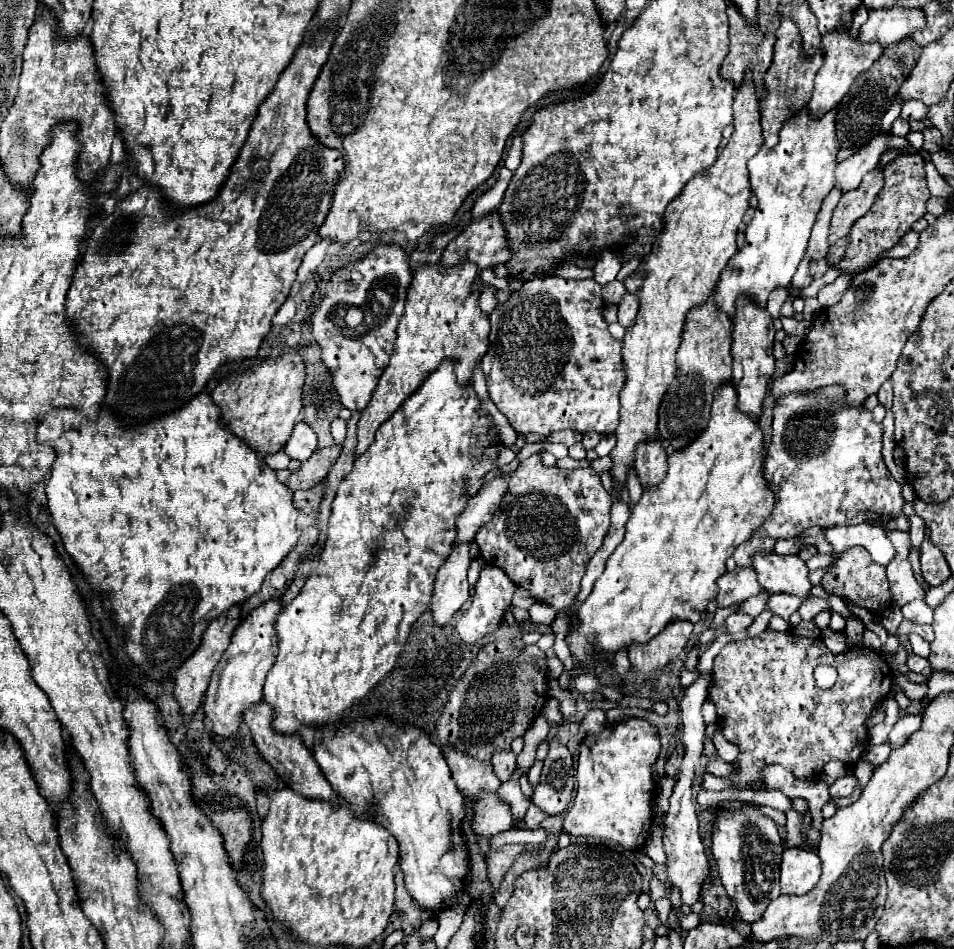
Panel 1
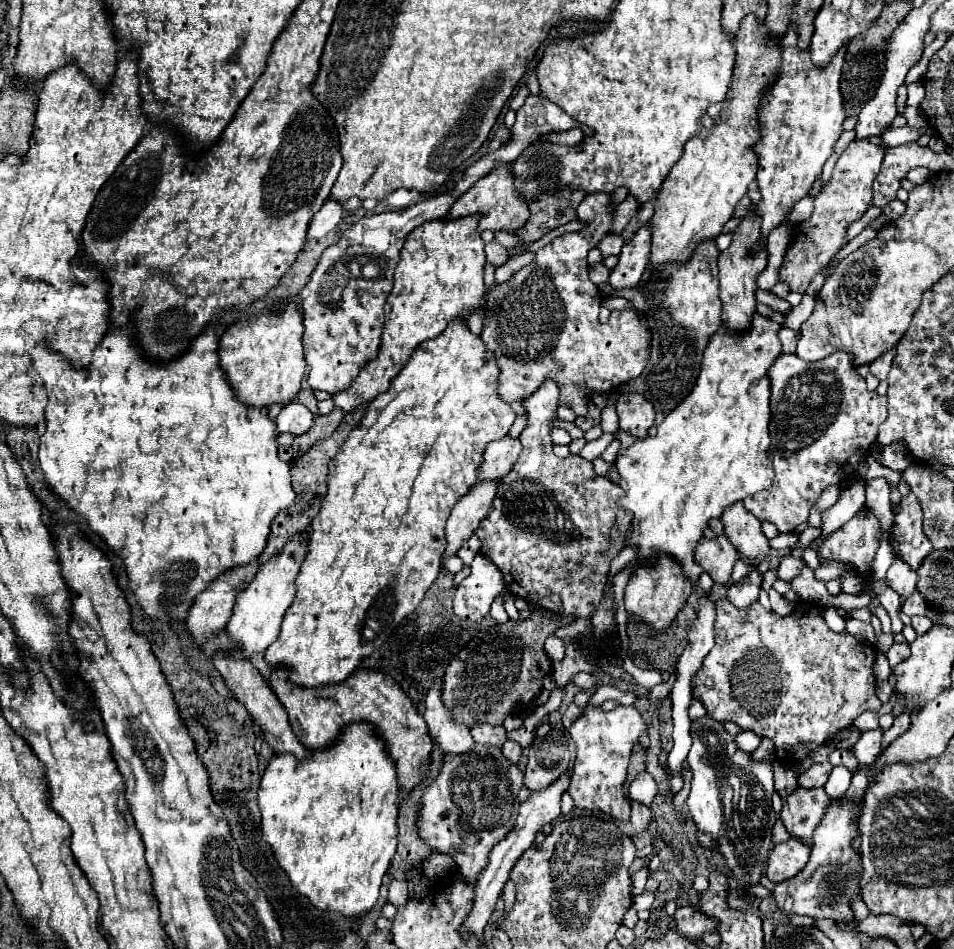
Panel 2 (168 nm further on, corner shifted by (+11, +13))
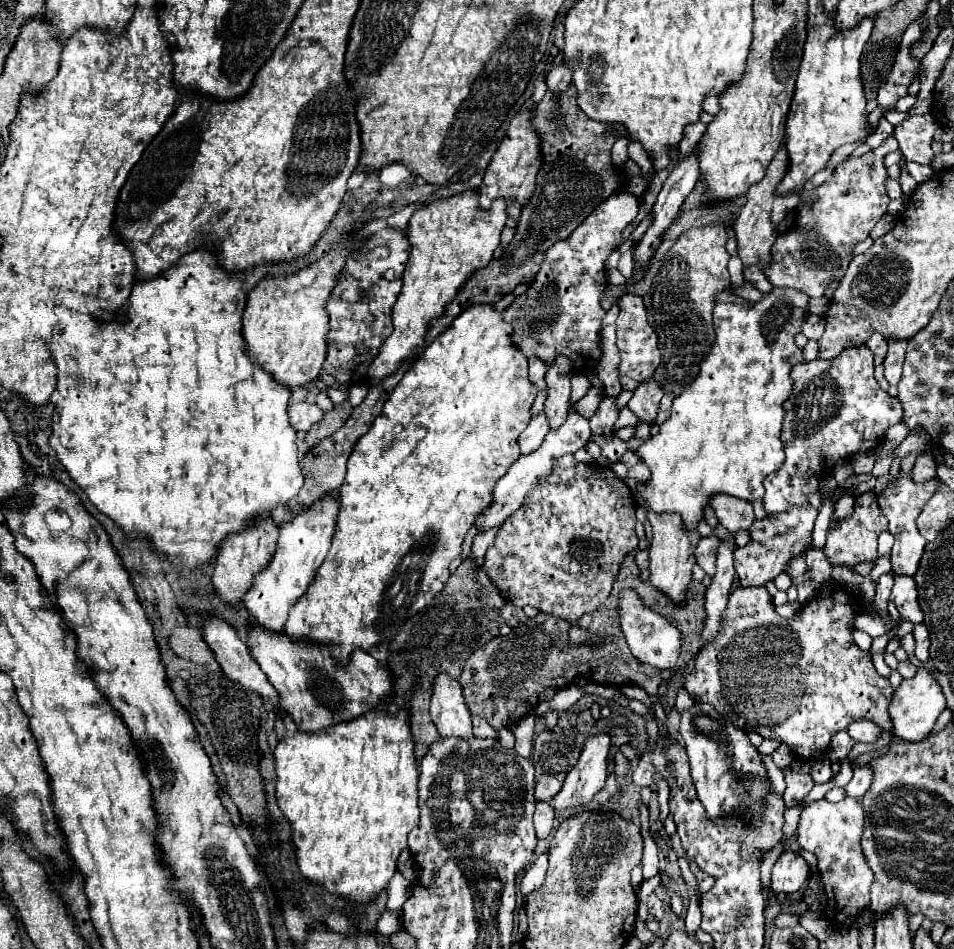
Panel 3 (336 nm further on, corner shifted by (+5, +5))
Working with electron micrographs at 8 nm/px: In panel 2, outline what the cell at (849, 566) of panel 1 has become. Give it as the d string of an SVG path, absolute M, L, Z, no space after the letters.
M863 507L849 523L825 539L819 557L853 565L863 579L871 579L871 565L879 549L879 533L879 521Z

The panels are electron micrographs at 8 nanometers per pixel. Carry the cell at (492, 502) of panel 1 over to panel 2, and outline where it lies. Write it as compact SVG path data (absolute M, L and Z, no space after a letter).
M503 437L499 441L489 443L483 453L483 463L477 469L477 483L503 479L511 471L519 453L521 453L519 439Z

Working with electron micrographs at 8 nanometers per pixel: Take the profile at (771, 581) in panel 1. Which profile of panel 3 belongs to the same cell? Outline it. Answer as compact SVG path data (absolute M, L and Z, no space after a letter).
M713 495L709 503L715 509L715 515L717 515L719 523L729 533L735 533L739 529L749 529L751 523L755 521L753 507L745 499L731 497L731 495Z

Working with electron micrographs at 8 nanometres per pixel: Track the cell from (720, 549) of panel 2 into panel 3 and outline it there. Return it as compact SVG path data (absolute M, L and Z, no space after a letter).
M715 535L701 537L701 541L697 543L695 559L697 559L697 565L707 575L713 575L715 573L715 551L717 551L717 547L719 547L719 539Z

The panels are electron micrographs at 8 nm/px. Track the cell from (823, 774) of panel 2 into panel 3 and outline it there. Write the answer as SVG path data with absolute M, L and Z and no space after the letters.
M789 767L783 769L783 775L785 775L785 783L787 783L787 789L785 789L785 795L783 795L785 805L787 807L795 807L807 797L807 793L813 789L815 783L813 783L811 775L795 773Z

